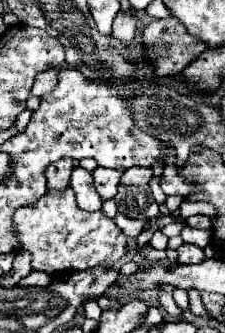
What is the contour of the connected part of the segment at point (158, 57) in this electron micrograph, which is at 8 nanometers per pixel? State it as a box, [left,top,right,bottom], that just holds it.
[143,16,207,76]

